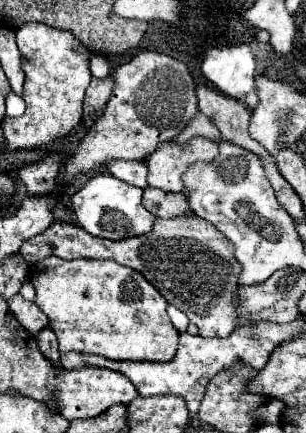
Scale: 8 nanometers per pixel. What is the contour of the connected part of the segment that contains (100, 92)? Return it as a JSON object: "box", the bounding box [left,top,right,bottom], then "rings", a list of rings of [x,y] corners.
{"box":[83,75,113,115],"rings":[[[107,75],[105,79],[93,77],[91,85],[87,87],[83,115],[93,115],[95,111],[99,113],[103,109],[103,105],[107,103],[107,99],[111,97],[111,89],[113,89],[113,77],[111,75]]]}

